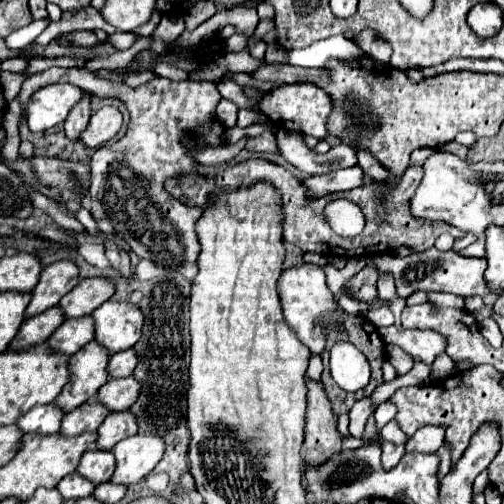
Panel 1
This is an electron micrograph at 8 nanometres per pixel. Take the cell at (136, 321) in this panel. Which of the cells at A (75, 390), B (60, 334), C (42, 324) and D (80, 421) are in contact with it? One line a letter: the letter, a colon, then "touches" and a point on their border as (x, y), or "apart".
A: touches (103, 345)
B: touches (94, 326)
C: apart
D: apart

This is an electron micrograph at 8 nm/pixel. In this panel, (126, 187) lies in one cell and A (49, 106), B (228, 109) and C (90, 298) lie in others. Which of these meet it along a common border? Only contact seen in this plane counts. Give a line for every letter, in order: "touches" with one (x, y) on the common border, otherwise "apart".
A: touches (52, 84)
B: touches (216, 116)
C: apart

